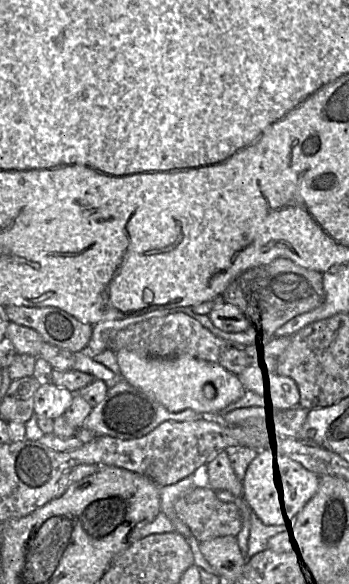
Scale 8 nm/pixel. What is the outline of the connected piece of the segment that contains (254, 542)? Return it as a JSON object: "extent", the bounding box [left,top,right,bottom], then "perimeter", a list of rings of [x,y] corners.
{"extent":[242,510,299,560],"perimeter":[[[251,510],[250,530],[248,532],[247,552],[242,553],[246,560],[267,548],[268,540],[279,534],[290,534],[299,524],[296,517],[284,524],[276,526],[265,526]]]}

